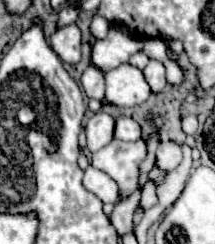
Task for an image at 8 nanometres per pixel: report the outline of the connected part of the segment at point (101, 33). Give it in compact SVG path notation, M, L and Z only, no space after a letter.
M94 17L92 23L90 23L90 33L94 35L94 39L104 39L106 37L106 31L108 31L108 21L104 17Z

